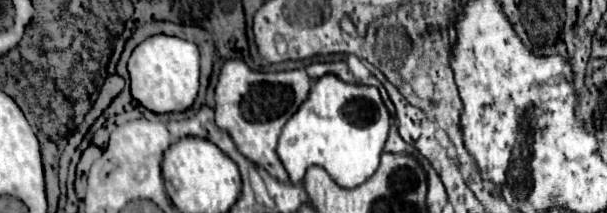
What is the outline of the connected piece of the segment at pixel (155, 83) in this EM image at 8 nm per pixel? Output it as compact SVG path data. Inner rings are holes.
M151 36L143 40L129 58L131 94L147 110L155 114L185 112L193 106L199 92L199 48L183 38L175 36Z

